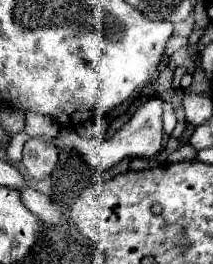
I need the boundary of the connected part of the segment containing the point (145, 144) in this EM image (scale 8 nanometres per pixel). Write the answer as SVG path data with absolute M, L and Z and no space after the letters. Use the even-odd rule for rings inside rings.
M155 97L155 99L149 99L147 103L139 105L135 115L131 117L131 121L109 141L101 141L101 137L99 139L85 139L81 135L77 135L75 131L59 131L53 137L53 143L59 149L65 149L65 151L75 149L81 155L81 159L97 173L109 171L113 165L117 165L125 157L151 157L151 155L157 155L163 147L163 101Z

